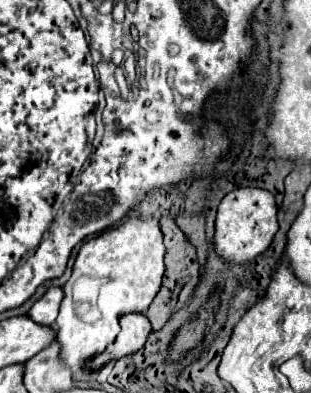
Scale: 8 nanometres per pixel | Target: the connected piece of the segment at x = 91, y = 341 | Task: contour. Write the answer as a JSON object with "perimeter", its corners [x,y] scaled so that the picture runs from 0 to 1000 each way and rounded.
{"perimeter":[[[415,555],[370,585],[344,585],[344,590],[280,611],[260,626],[260,636],[241,656],[235,702],[203,728],[209,758],[196,768],[196,794],[177,819],[177,835],[190,835],[183,870],[196,885],[190,916],[203,921],[203,931],[267,936],[293,911],[338,896],[344,875],[370,865],[370,855],[383,850],[383,809],[395,799],[466,794],[479,784],[486,763],[498,758],[498,748],[518,728],[518,707],[531,692],[524,646],[531,646],[524,595],[518,595],[505,560],[460,560],[460,555]]]}

